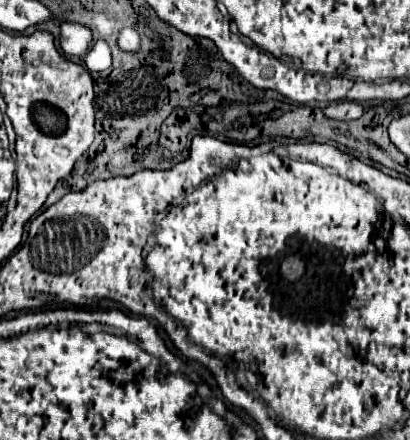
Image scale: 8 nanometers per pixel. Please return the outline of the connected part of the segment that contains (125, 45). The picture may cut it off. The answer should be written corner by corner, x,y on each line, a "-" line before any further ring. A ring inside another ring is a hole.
126,27
126,29
120,31
120,37
118,37
120,49
124,49
124,51
136,51
138,43
140,43
140,37
130,27

